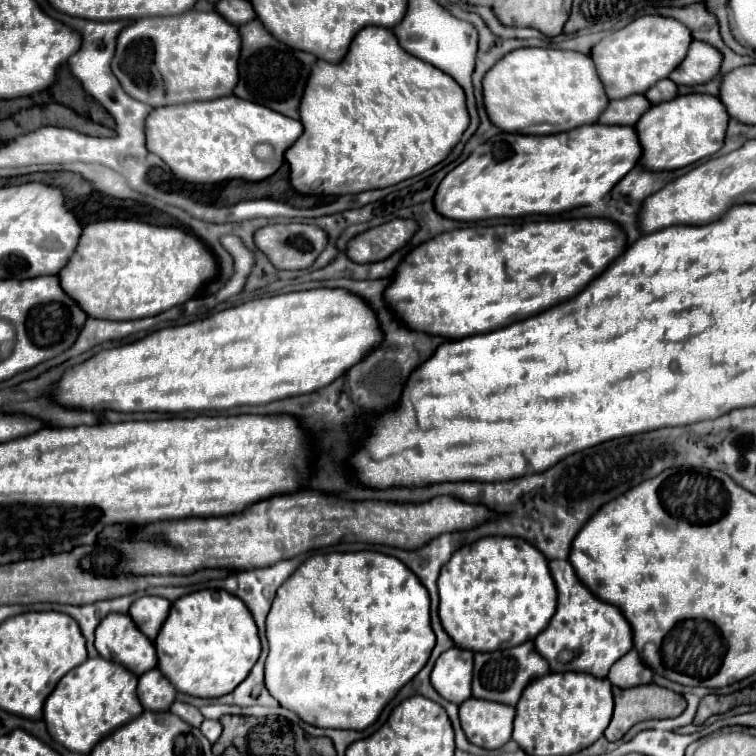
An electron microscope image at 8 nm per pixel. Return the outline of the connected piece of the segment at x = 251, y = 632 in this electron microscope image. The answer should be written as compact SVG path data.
M212 588L178 598L162 624L154 646L158 654L156 668L170 678L178 692L200 698L230 694L230 690L250 674L250 666L254 666L260 656L258 628L254 626L254 618L250 610L246 610L246 604L234 598L234 594Z

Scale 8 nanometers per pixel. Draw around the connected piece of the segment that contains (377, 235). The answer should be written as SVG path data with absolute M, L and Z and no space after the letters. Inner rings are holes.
M390 220L378 228L366 230L350 240L348 258L364 264L364 262L380 262L404 248L410 238L418 232L418 224L414 220Z

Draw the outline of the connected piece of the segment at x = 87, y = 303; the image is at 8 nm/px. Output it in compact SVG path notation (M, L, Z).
M106 220L106 222L94 222L88 224L82 230L80 236L80 244L76 248L76 252L72 254L70 262L60 270L60 284L66 290L66 294L74 296L74 300L78 304L82 304L82 308L92 316L92 318L104 318L104 320L138 320L138 318L148 318L148 316L156 316L160 312L166 312L174 306L182 306L184 302L188 302L190 298L194 298L212 278L214 274L218 274L218 264L214 262L214 254L210 254L210 250L206 250L206 246L202 246L202 242L198 242L198 238L194 238L194 234L184 232L180 228L170 228L170 226L154 226L154 224L146 224L146 222L138 222L138 220Z

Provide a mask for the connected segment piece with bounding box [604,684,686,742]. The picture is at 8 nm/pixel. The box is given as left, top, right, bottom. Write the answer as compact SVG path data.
M646 684L626 690L614 688L614 716L604 736L614 742L624 736L636 722L650 718L674 718L680 716L686 708L686 700L658 684Z

